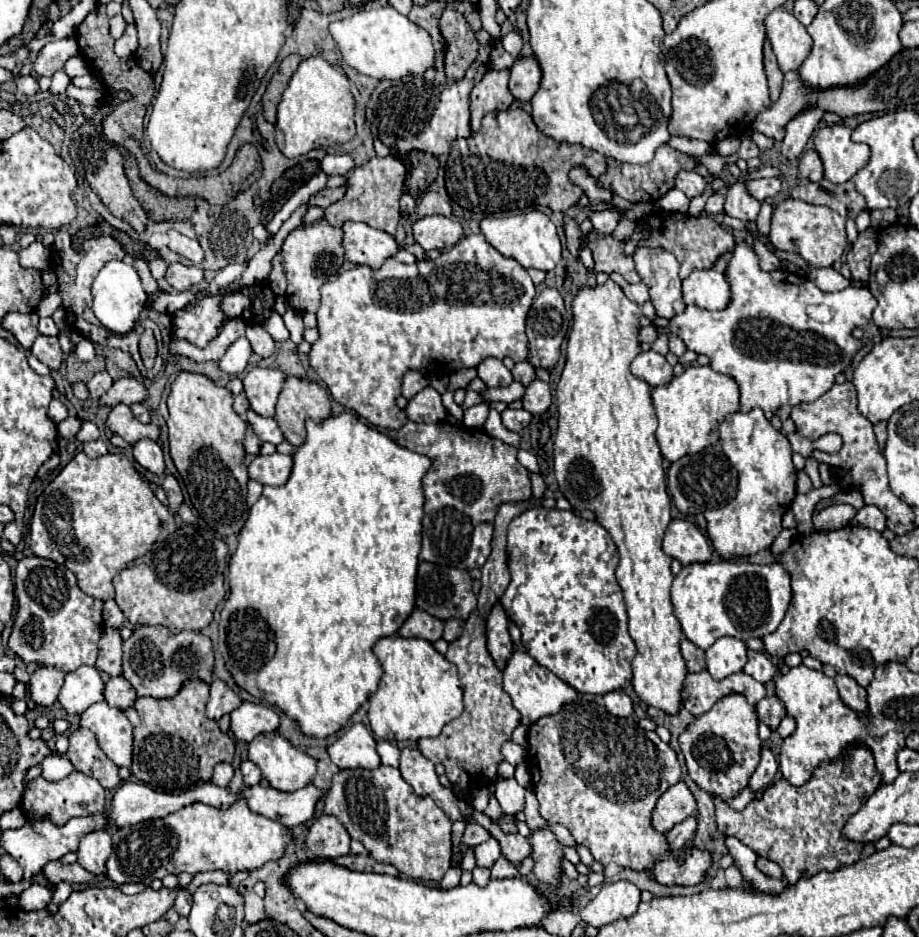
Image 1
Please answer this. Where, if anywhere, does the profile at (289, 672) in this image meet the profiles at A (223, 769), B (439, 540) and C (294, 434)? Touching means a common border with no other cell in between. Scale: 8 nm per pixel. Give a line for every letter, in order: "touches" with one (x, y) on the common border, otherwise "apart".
A: apart
B: touches (421, 480)
C: touches (315, 423)

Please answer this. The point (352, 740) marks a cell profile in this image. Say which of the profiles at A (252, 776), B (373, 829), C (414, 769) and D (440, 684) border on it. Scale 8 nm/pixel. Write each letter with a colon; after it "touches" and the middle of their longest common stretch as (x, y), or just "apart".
A: apart
B: touches (361, 767)
C: apart
D: touches (371, 731)

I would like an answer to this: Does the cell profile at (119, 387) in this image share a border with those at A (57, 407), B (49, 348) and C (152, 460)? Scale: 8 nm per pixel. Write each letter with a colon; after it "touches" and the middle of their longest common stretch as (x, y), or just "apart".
A: apart
B: apart
C: apart

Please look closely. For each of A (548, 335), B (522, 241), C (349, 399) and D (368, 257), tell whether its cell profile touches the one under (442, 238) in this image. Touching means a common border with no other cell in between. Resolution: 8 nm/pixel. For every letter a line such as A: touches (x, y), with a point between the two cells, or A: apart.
A: apart
B: apart
C: touches (454, 243)
D: apart

